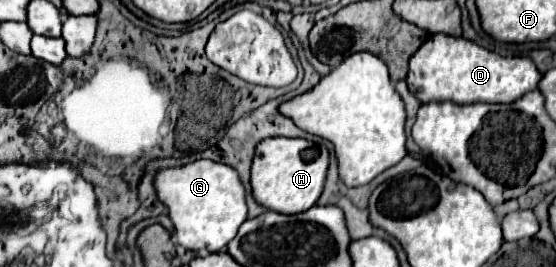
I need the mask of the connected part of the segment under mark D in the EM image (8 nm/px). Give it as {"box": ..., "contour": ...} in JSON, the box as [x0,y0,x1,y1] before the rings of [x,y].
{"box":[406,33,540,103],"contour":[[[444,33],[430,35],[422,47],[408,61],[406,83],[410,93],[420,103],[454,101],[468,103],[512,103],[520,95],[538,87],[540,73],[526,57],[500,57],[464,37],[450,37]]]}

